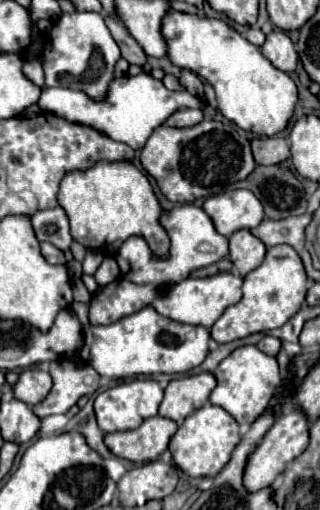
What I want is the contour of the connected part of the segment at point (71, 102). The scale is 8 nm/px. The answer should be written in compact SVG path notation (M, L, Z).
M149 74L139 76L121 76L115 78L115 84L111 84L111 92L107 92L107 100L95 104L93 100L87 100L83 92L71 92L69 88L45 88L39 98L39 108L43 112L57 114L69 122L85 124L91 128L99 128L99 132L107 132L113 140L119 140L133 150L141 150L145 146L145 140L153 134L155 128L165 124L165 120L179 108L205 108L207 100L201 96L195 96L187 90L171 92L163 86L161 80L151 78Z

